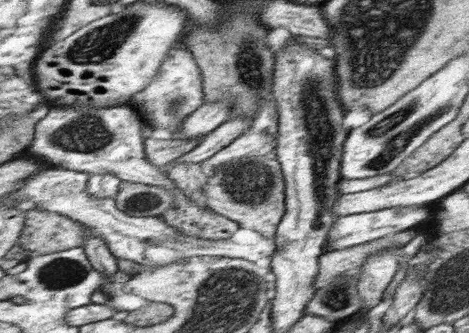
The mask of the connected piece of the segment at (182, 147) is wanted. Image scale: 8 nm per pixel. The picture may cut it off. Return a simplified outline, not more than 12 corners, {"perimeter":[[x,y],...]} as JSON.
{"perimeter":[[203,139],[146,140],[146,154],[165,167]]}

